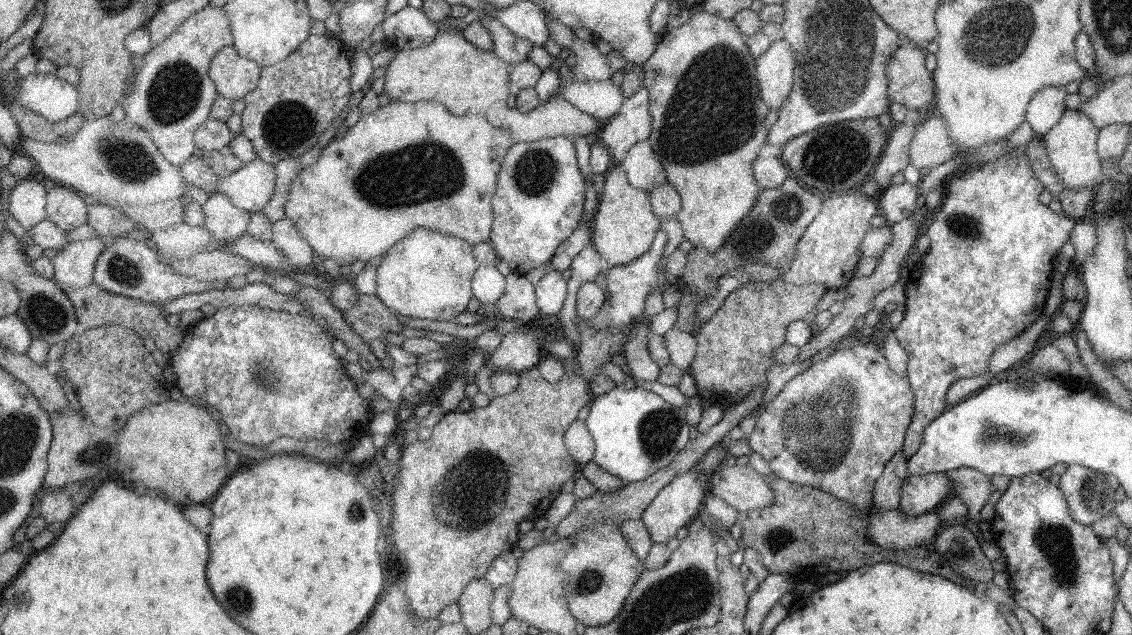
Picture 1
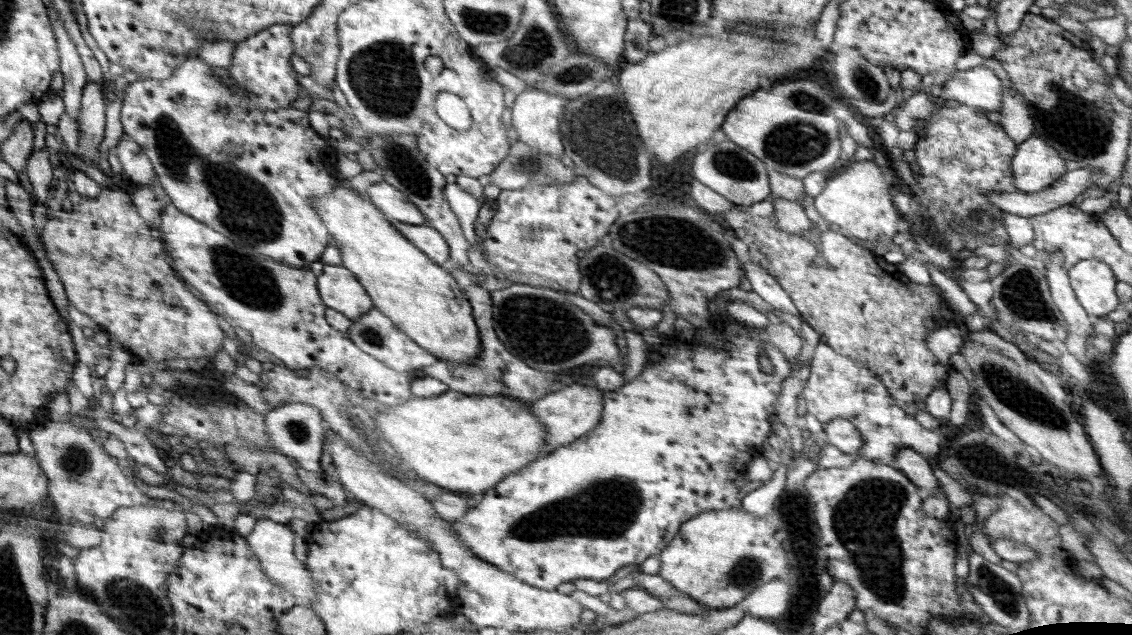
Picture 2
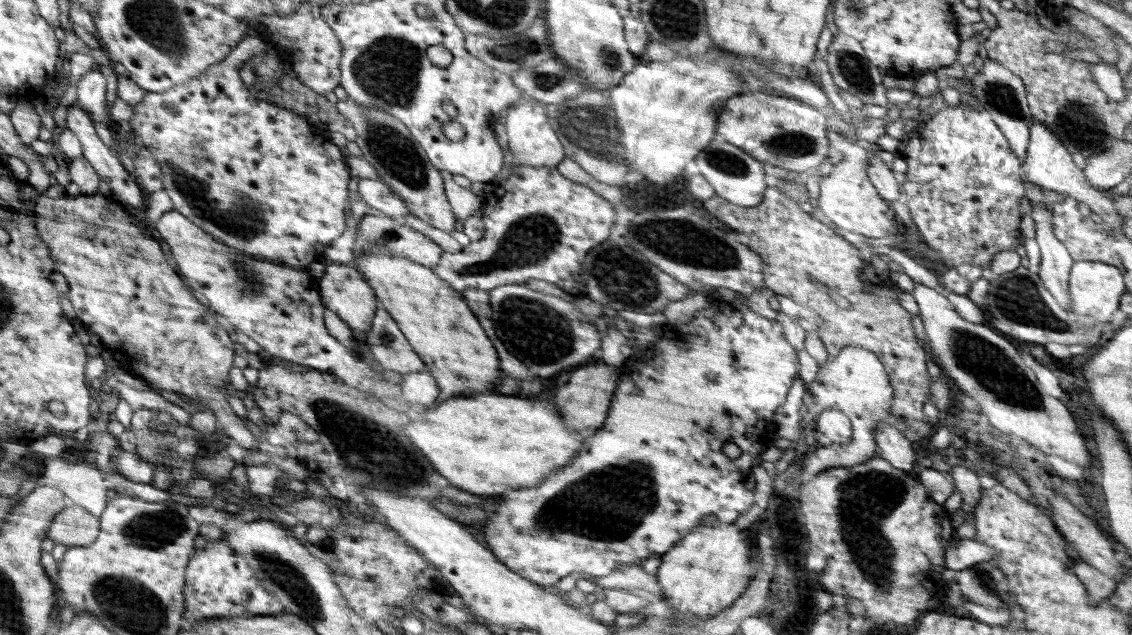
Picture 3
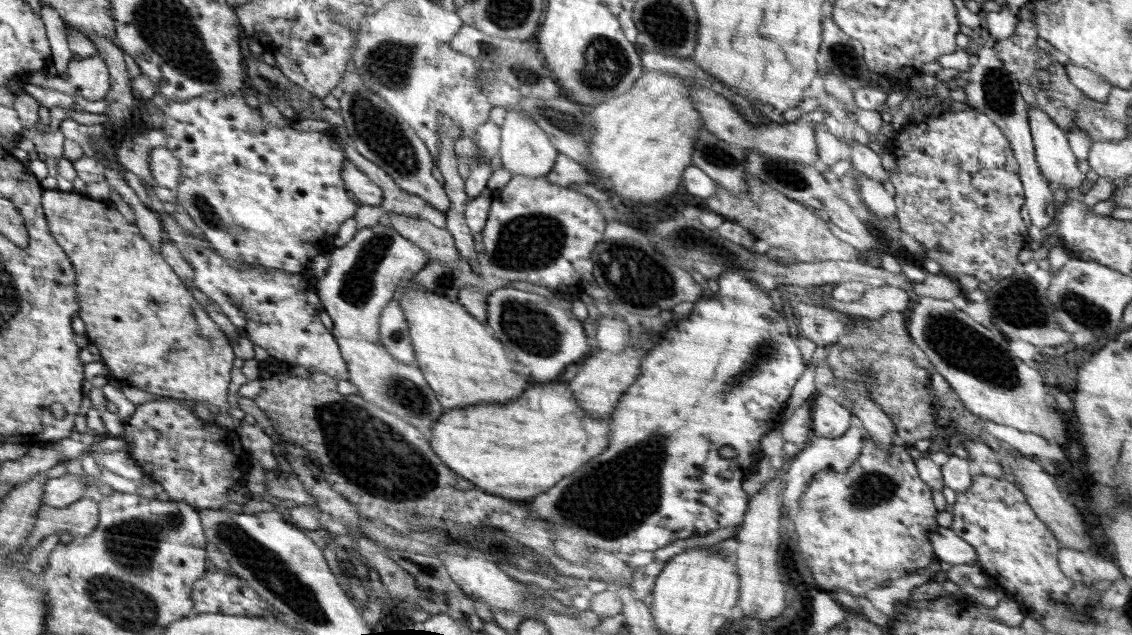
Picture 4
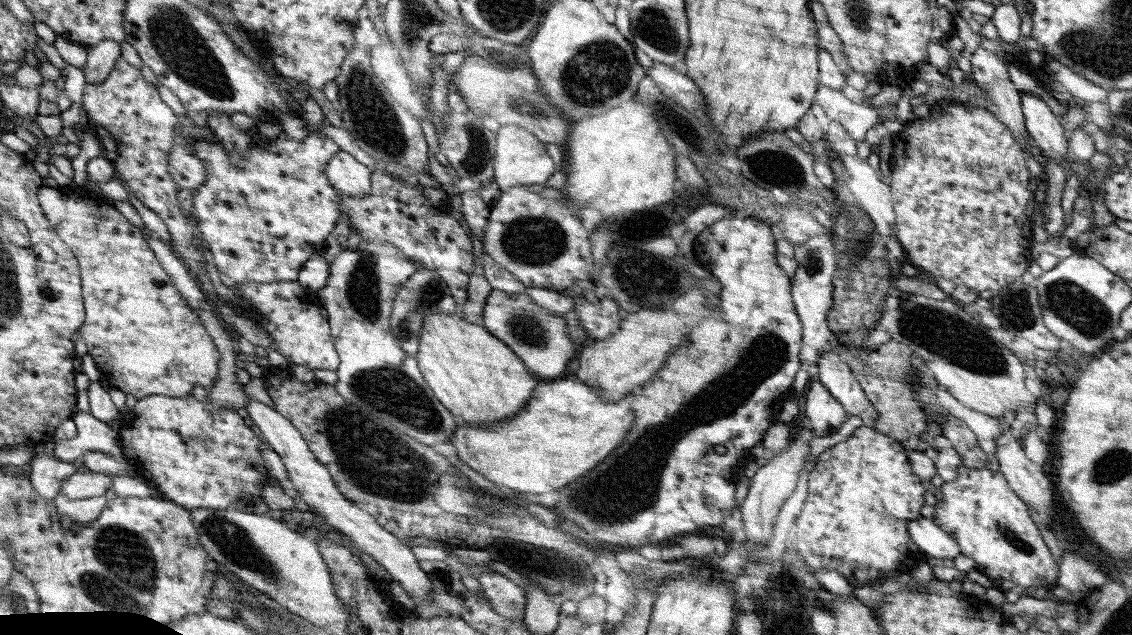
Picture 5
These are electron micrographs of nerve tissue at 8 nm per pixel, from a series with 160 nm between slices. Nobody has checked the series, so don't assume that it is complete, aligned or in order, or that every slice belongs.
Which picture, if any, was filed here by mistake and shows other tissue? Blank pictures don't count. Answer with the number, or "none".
1

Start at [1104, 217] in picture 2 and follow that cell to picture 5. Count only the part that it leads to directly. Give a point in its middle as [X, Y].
[1044, 126]

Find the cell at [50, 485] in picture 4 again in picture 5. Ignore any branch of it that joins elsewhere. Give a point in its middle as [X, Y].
[86, 485]

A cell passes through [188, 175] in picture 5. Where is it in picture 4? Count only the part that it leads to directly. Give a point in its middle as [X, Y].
[166, 170]

